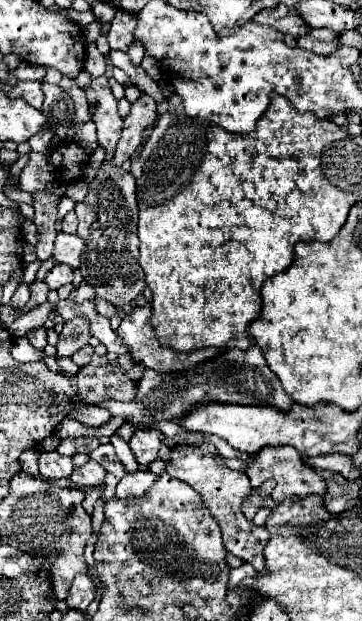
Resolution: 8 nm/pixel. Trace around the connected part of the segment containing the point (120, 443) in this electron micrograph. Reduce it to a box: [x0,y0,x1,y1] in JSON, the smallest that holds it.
[110,436,138,474]

